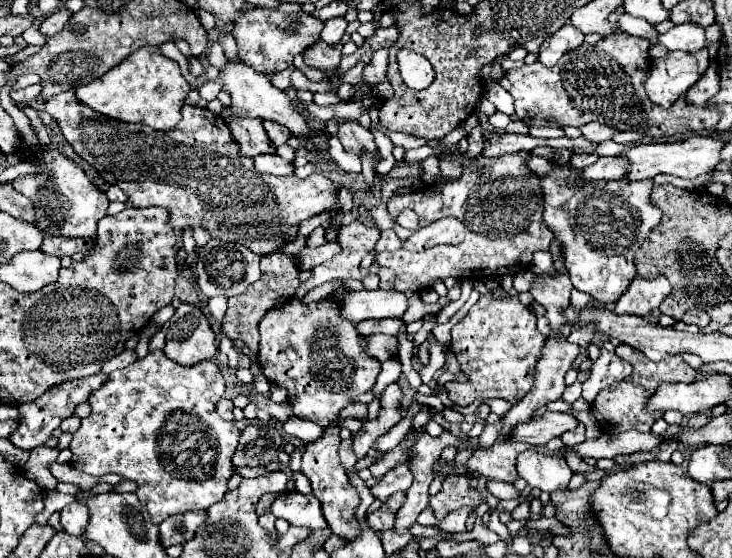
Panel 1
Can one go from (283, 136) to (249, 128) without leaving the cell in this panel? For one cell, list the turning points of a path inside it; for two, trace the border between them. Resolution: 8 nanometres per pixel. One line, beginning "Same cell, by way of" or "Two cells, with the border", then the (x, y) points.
Two cells, with the border (262, 120), (263, 127), (265, 128), (265, 131), (267, 132), (269, 139), (271, 139), (271, 141), (276, 145), (276, 147)

